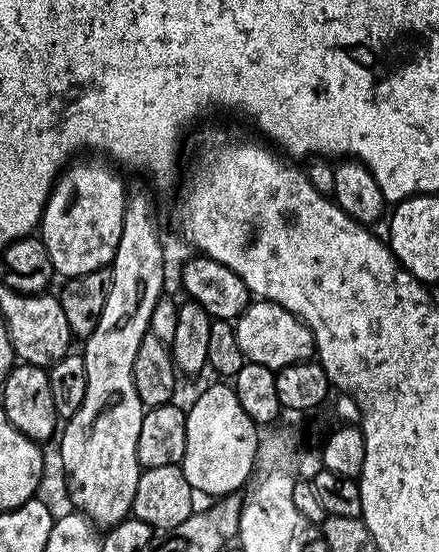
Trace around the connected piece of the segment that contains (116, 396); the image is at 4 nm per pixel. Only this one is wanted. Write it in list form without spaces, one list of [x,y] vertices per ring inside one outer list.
[[[130,193],[125,199],[123,236],[119,236],[119,248],[113,257],[111,269],[111,288],[107,292],[107,304],[103,304],[103,316],[99,316],[95,332],[91,332],[91,336],[83,342],[87,364],[87,396],[79,412],[75,412],[75,416],[64,423],[59,434],[61,466],[65,469],[65,486],[73,501],[72,509],[86,514],[98,528],[117,526],[130,517],[135,488],[139,488],[142,472],[139,464],[139,428],[143,425],[147,408],[139,400],[139,392],[135,392],[135,352],[139,352],[143,336],[149,333],[151,312],[162,298],[164,290],[161,289],[165,286],[165,250],[161,247],[161,238],[153,223],[153,202],[145,194]]]

